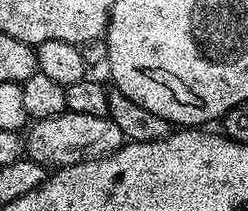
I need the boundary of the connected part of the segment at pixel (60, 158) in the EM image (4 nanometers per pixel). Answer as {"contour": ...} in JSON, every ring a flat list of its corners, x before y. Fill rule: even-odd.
{"contour":[[65,111,57,114,57,118,34,121,26,132,26,159,37,162,48,170,73,166,83,160,99,160,103,156,113,154,125,143,121,126,117,126,117,122,113,122,108,115,97,118,93,114,73,114]]}

